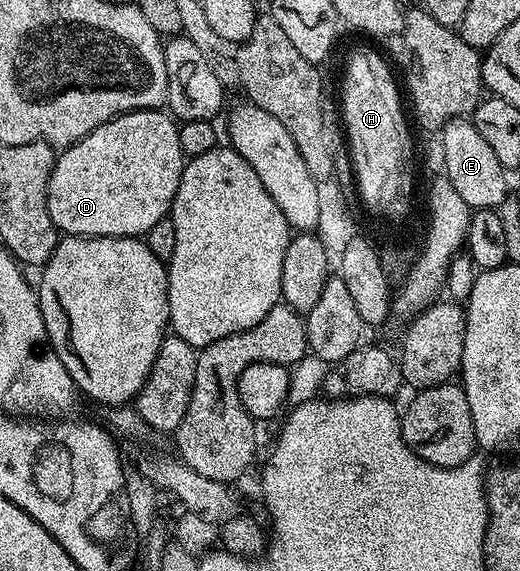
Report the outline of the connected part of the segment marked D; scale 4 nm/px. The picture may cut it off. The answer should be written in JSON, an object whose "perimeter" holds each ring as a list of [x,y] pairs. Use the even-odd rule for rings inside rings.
{"perimeter":[[[142,108],[139,112],[121,112],[58,153],[47,187],[49,214],[60,233],[68,236],[142,237],[170,213],[184,163],[179,124],[166,111]]]}

